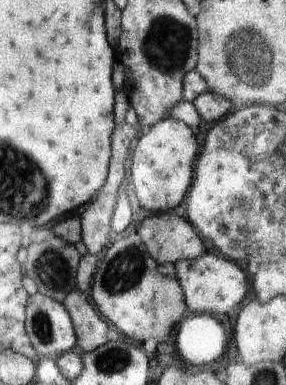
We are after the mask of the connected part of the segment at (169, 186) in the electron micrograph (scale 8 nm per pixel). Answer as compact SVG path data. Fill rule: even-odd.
M167 117L151 126L149 132L139 138L131 156L128 180L133 184L142 210L150 214L173 211L185 198L193 182L194 167L199 157L195 137L189 126Z

